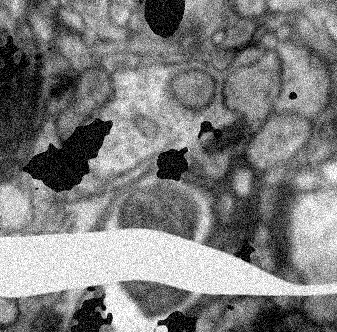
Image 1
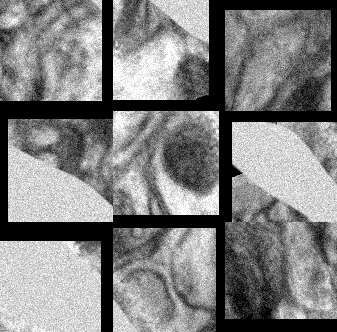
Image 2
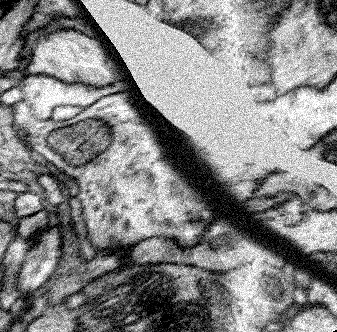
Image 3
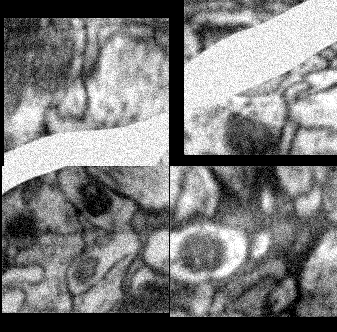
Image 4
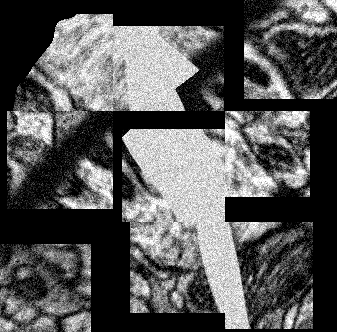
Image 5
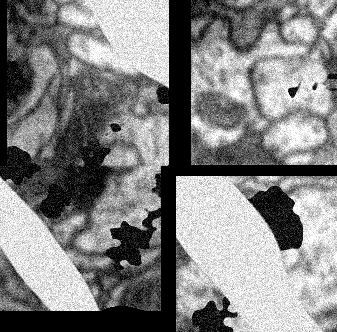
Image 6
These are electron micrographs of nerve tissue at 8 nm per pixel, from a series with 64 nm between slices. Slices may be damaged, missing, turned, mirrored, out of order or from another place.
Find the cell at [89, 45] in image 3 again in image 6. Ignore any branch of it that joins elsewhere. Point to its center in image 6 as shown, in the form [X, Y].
[283, 87]

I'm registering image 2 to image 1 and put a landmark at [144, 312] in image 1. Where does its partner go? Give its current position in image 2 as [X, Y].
[202, 191]

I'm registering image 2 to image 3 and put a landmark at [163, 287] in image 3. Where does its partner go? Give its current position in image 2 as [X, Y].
[255, 236]

